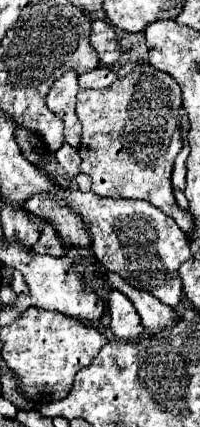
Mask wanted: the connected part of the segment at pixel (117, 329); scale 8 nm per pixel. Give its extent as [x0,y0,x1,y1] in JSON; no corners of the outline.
[108,290,144,340]

